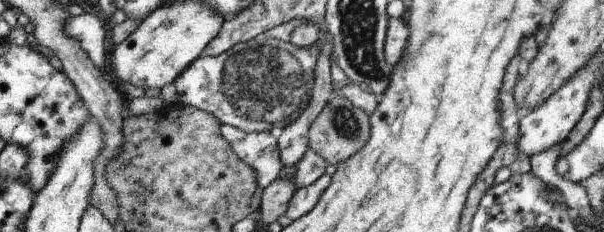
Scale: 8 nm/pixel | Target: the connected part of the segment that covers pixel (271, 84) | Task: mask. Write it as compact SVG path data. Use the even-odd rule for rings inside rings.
M260 34L249 42L233 45L220 55L202 56L195 59L173 81L179 93L179 101L207 111L221 124L237 127L246 133L286 127L311 102L315 67L322 45L319 39L304 48Z

